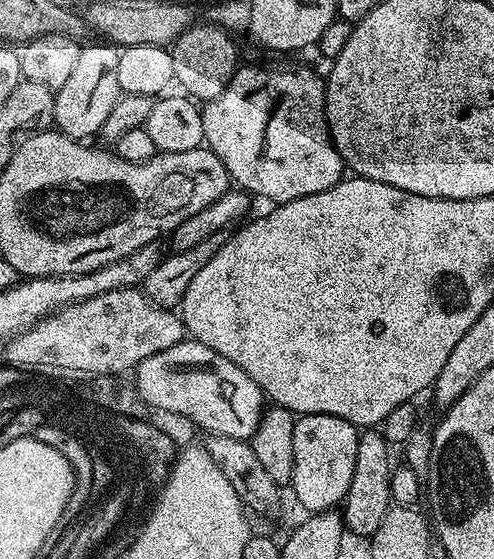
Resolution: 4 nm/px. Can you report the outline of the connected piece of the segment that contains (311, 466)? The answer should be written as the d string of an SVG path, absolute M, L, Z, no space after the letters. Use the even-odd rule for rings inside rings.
M305 413L297 416L294 423L294 475L290 482L290 490L296 501L309 514L327 513L335 510L343 502L350 491L350 479L354 479L354 459L358 456L358 439L360 433L357 426L351 425L338 415L325 413Z

